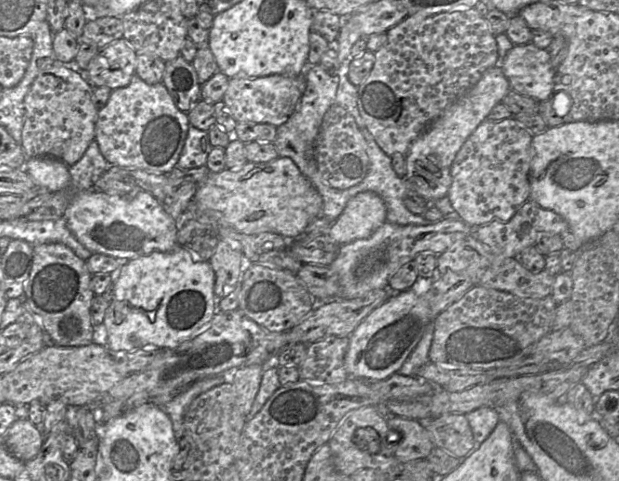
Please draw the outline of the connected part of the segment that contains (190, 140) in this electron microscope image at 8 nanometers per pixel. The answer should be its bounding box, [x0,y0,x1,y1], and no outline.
[176,126,212,169]

